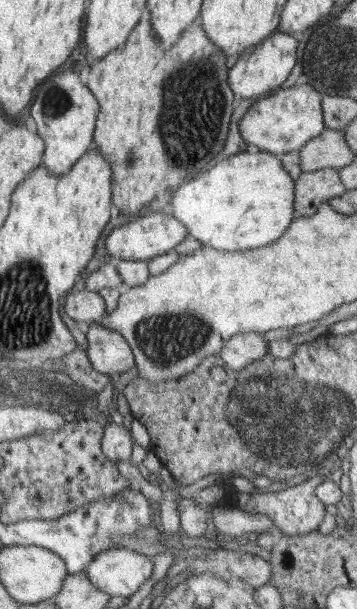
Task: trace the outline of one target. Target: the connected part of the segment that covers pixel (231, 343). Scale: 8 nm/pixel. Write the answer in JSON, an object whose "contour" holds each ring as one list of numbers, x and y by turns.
{"contour":[[246,332,233,335,216,355,228,371,236,372,258,359,263,359,269,351,269,342,260,332]]}

